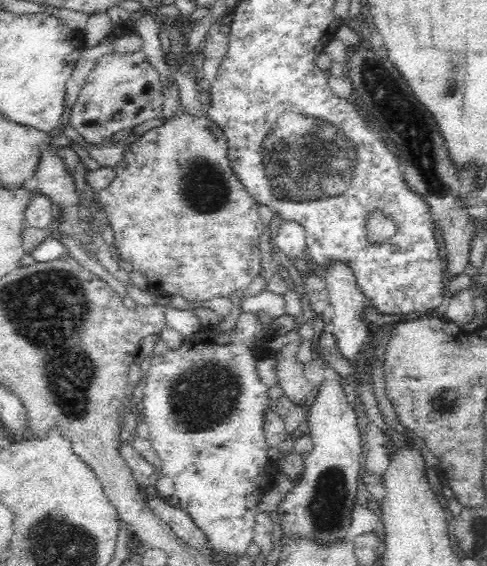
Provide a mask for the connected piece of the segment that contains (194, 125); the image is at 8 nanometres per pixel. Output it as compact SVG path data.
M182 107L172 118L160 116L158 121L159 123L155 127L148 129L144 134L139 134L134 142L126 146L122 158L116 163L116 166L113 166L114 180L110 181L106 188L97 192L98 204L107 214L108 224L113 230L115 246L121 257L132 264L133 270L139 270L148 277L148 284L154 284L170 295L181 295L186 300L194 302L206 302L215 297L236 300L240 296L240 292L248 288L248 285L260 275L261 259L258 254L258 246L260 246L263 226L262 219L257 213L258 205L245 190L245 186L238 180L231 167L227 157L229 148L226 135L220 129L220 125L212 121L208 114L198 117Z

